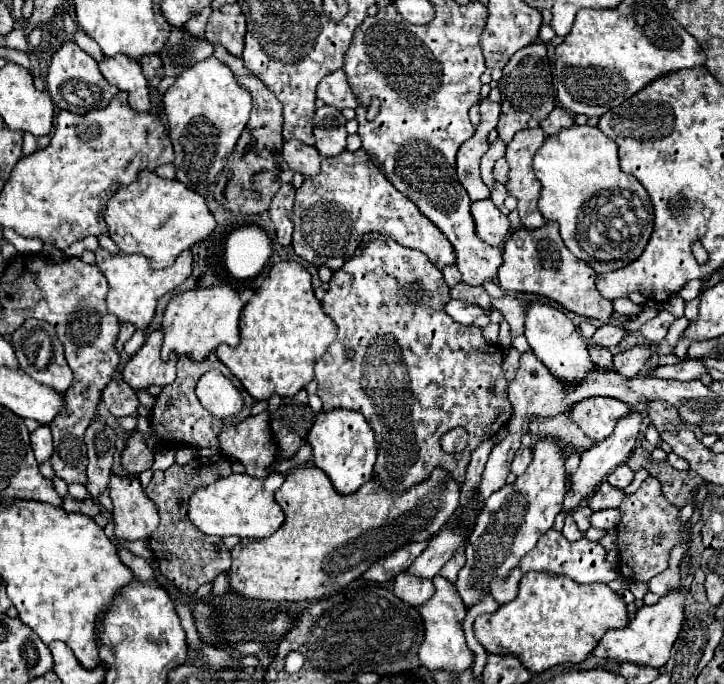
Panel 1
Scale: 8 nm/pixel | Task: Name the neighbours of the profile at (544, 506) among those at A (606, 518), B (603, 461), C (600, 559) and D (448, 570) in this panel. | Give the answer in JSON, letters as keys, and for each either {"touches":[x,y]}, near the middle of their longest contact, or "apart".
{"A":"apart","B":{"touches":[563,499]},"C":{"touches":[533,547]},"D":{"touches":[463,564]}}

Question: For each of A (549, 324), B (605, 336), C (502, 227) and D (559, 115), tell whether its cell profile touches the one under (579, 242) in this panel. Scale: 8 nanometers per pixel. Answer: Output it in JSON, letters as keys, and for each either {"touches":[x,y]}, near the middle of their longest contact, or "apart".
{"A":"apart","B":"apart","C":"apart","D":{"touches":[560,130]}}

